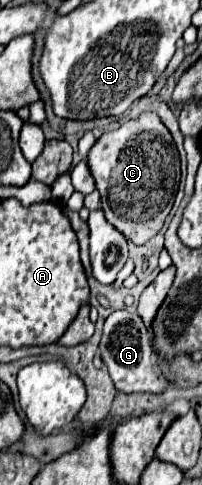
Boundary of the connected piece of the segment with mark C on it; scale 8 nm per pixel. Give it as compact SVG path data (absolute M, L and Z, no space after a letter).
M142 113L116 131L104 133L88 153L88 165L100 191L102 211L136 245L152 239L164 225L180 183L180 157L172 133L156 113Z

